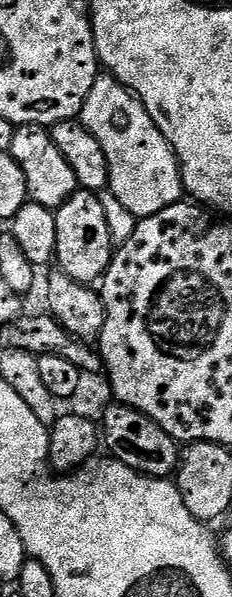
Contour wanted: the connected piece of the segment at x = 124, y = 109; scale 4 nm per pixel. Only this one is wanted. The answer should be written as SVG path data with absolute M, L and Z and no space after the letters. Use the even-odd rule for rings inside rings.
M111 75L97 76L78 118L106 151L110 190L137 219L158 215L185 196L180 160L140 98Z

